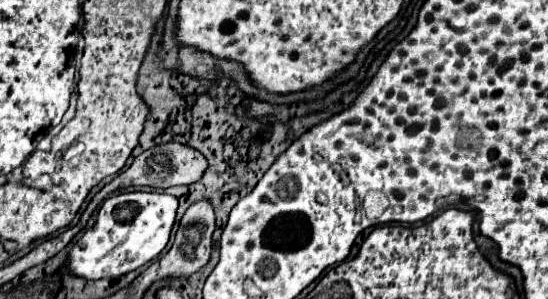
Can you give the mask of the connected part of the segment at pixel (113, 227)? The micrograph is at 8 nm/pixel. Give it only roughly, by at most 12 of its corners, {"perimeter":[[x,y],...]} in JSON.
{"perimeter":[[176,197],[104,199],[64,269],[96,281],[150,263],[170,239]]}

